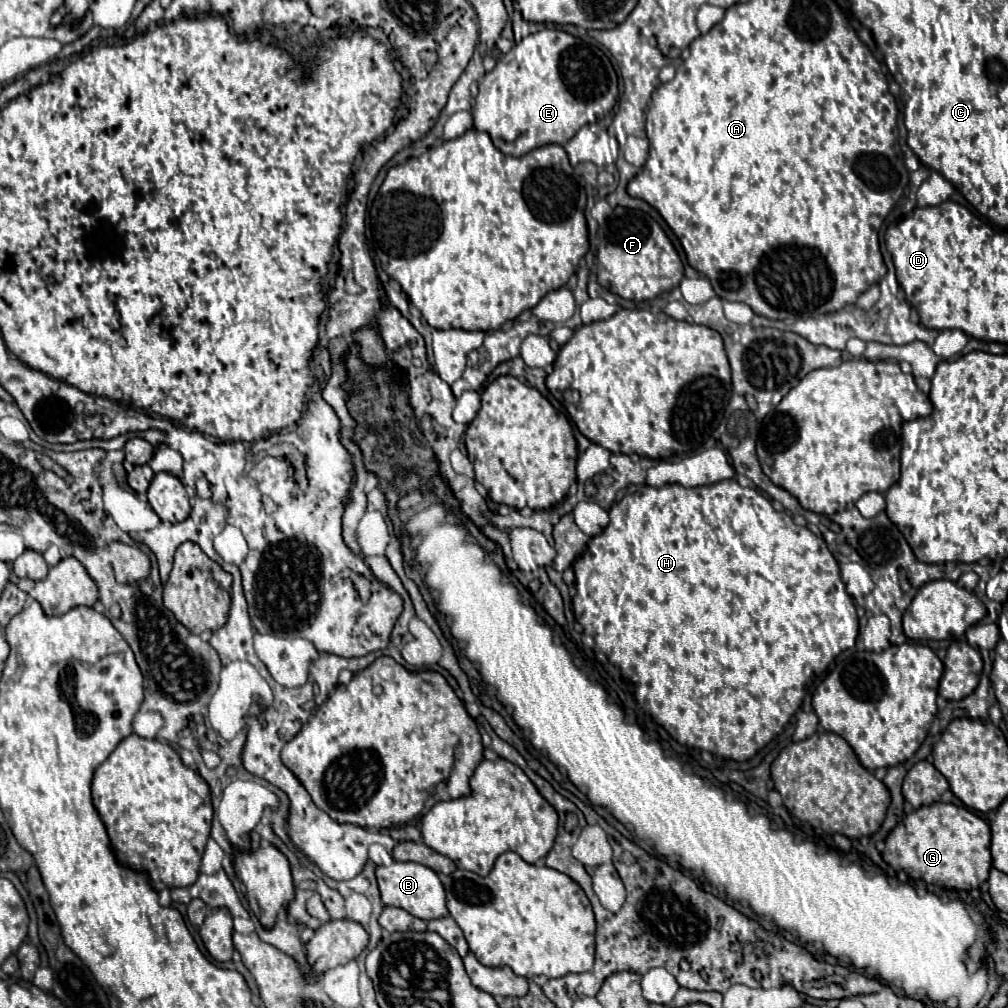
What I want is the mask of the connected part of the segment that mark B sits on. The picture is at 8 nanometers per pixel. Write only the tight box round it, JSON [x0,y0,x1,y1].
[375,862,447,920]

